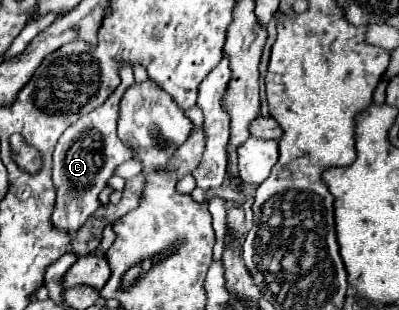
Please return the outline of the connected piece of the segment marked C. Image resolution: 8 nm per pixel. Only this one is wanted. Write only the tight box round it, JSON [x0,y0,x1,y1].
[52,65,134,233]

